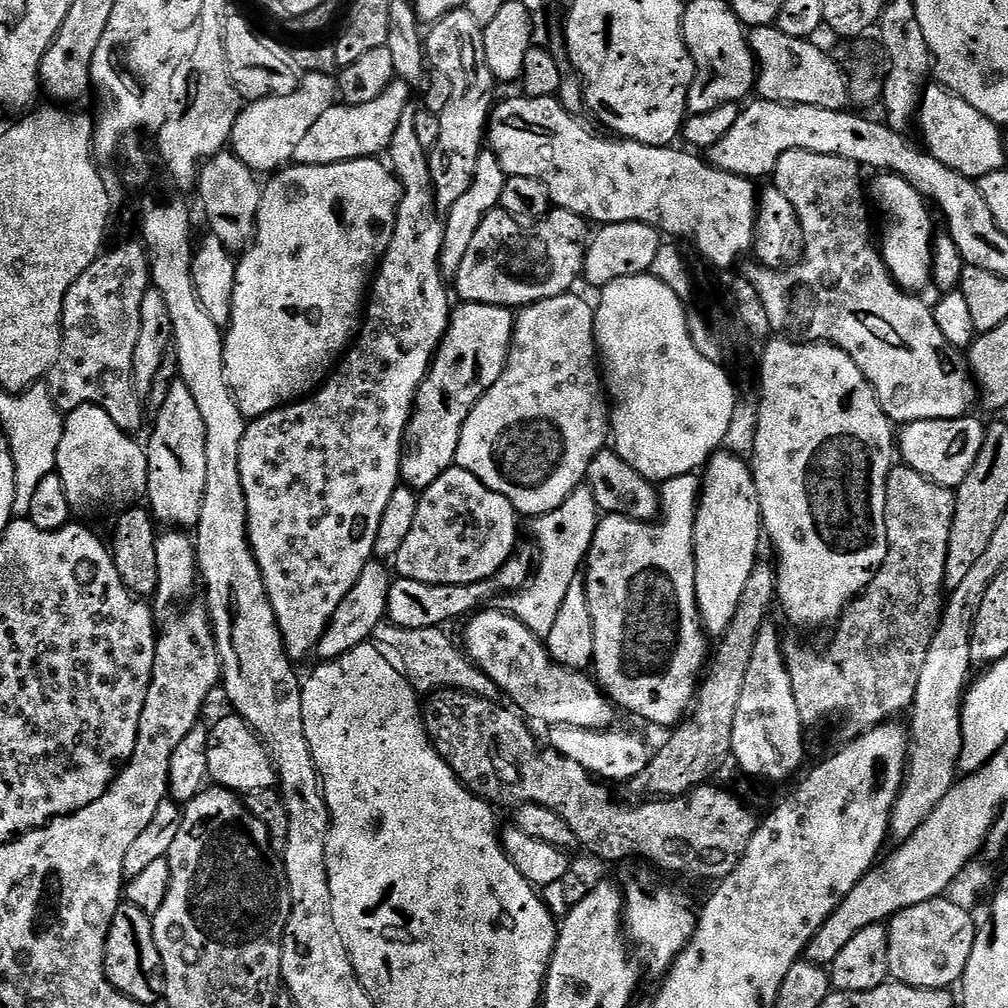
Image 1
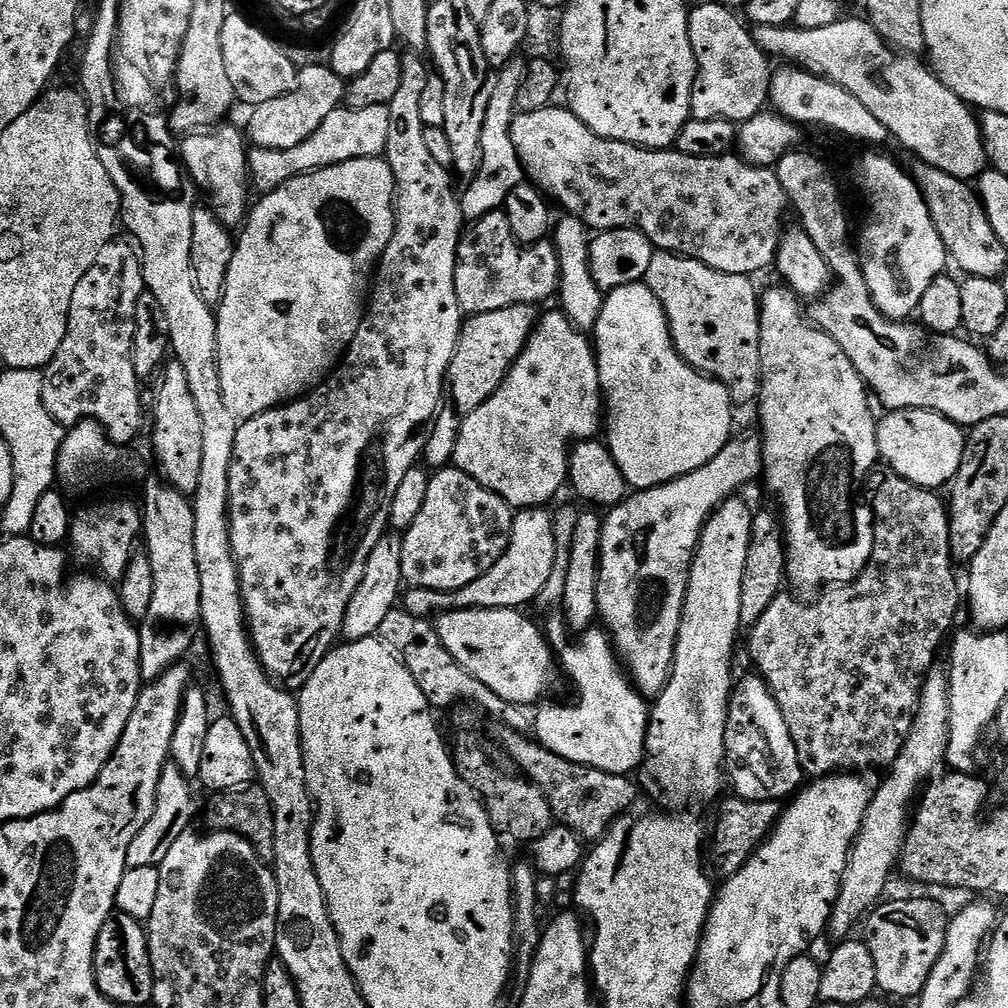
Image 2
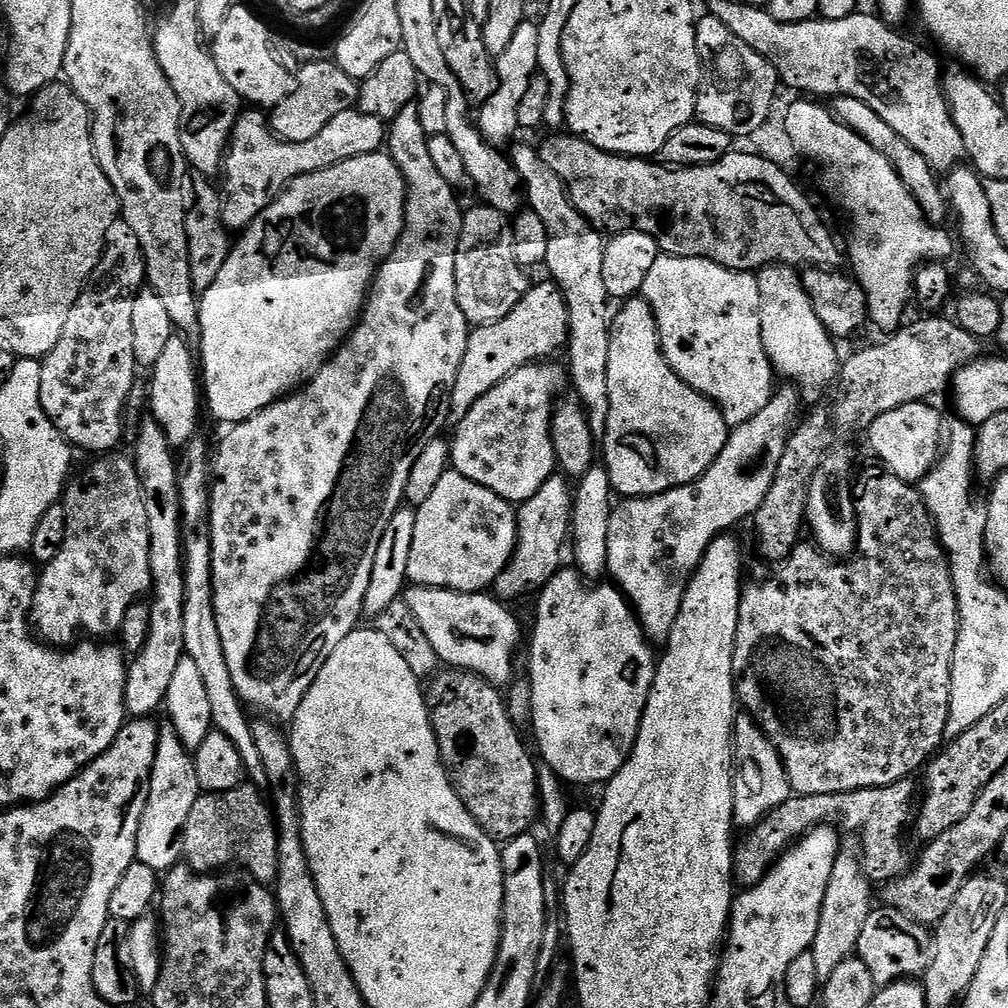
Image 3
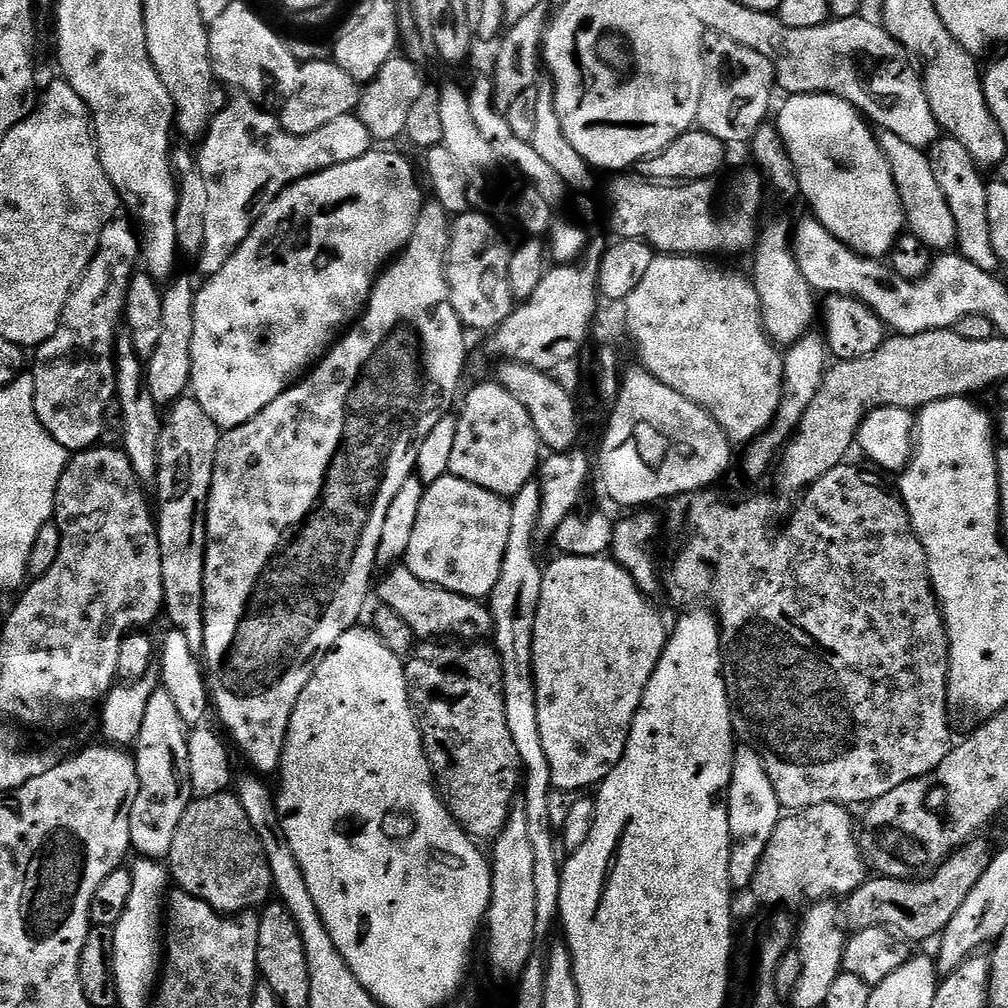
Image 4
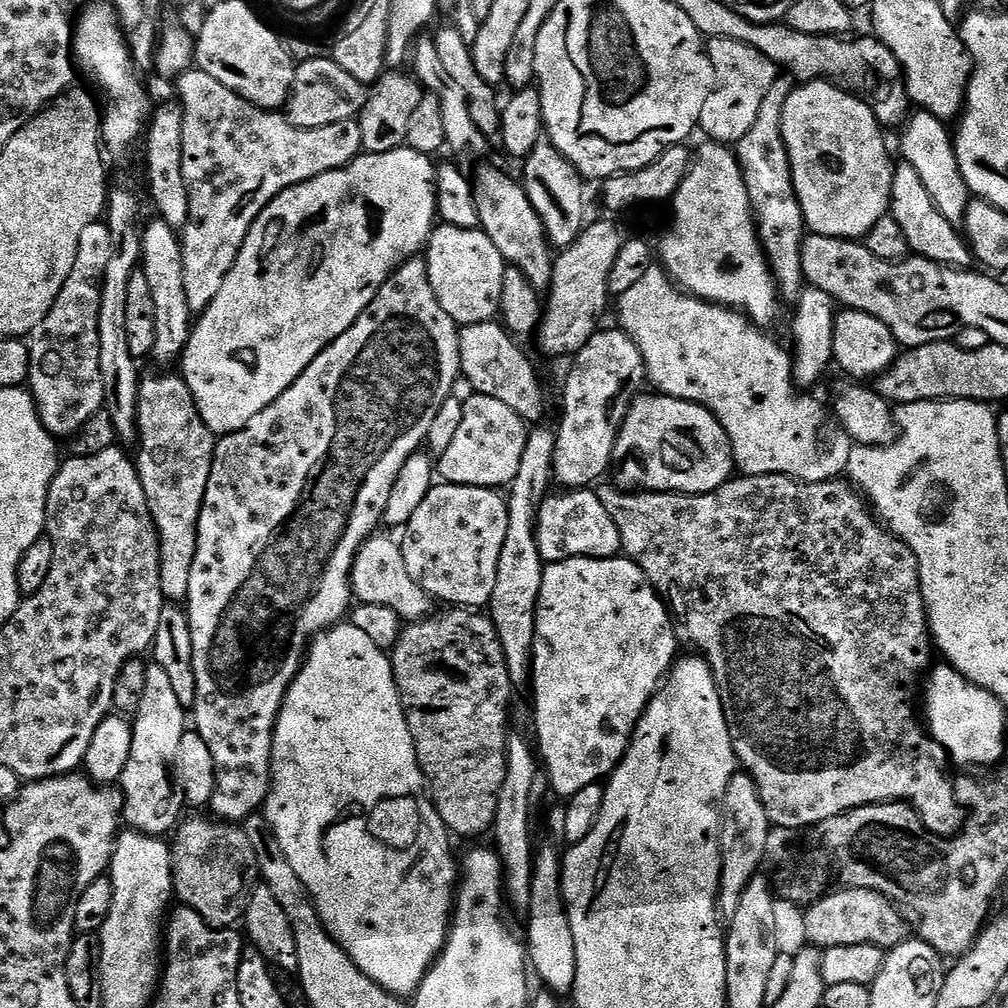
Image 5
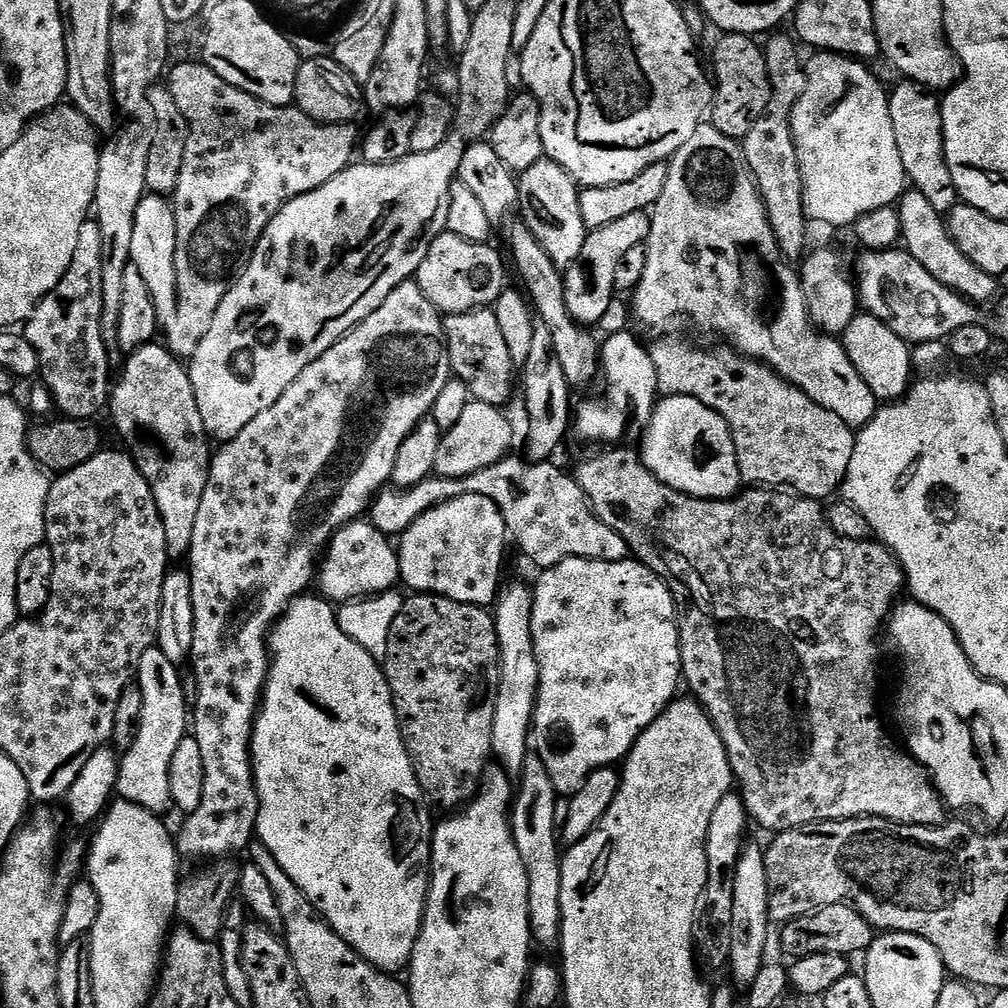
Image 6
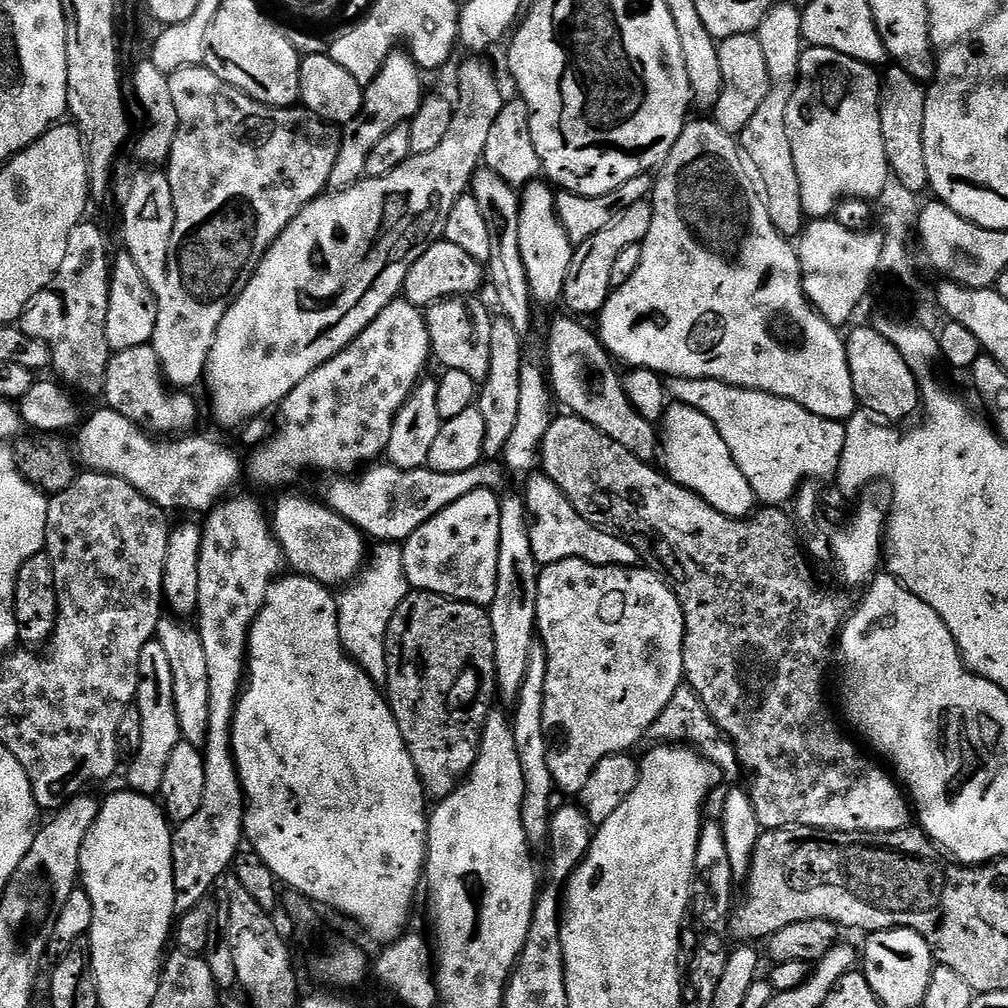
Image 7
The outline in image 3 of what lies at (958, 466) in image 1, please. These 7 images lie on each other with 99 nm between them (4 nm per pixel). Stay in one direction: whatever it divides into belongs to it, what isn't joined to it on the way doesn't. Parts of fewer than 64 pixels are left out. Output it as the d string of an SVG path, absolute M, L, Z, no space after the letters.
M928 402L898 406L898 410L890 410L867 425L866 433L872 443L872 452L888 467L885 469L891 475L909 482L919 482L939 460L942 451L942 424L940 428L940 416L932 406Z

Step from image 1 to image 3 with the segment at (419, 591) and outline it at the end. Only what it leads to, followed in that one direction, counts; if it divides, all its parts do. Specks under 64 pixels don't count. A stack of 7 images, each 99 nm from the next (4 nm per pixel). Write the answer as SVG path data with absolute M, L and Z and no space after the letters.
M554 474L542 482L542 490L538 490L534 498L519 505L516 514L516 551L494 585L495 595L501 601L520 600L523 596L531 597L539 593L546 582L550 582L550 578L554 578L554 574L560 571L560 559L563 556L565 559L566 541L572 531L573 491L573 485L563 475Z

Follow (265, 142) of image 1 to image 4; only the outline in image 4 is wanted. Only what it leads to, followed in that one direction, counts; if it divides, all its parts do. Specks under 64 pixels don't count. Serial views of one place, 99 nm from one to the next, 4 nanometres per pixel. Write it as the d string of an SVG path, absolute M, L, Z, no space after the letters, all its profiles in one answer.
M332 60L310 61L300 70L300 85L294 95L283 101L281 112L278 112L280 125L290 134L314 134L314 130L322 130L326 122L334 122L334 118L353 115L356 103L360 101L361 85L346 70L339 68Z

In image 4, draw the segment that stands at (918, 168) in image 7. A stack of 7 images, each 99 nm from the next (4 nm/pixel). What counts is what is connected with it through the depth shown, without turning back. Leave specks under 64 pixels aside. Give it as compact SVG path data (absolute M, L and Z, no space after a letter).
M949 136L937 139L928 153L938 186L946 194L951 213L954 215L956 248L959 255L974 263L974 266L981 267L982 270L997 273L1001 262L993 250L990 239L989 210L986 201L988 187L980 176L982 172L979 165L960 142Z

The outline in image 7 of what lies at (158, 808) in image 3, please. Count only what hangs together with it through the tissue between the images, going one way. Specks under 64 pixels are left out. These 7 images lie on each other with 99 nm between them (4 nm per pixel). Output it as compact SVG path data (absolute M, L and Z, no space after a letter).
M155 638L142 646L140 685L134 706L142 714L142 746L127 765L127 787L133 792L156 794L162 786L162 774L166 762L170 762L170 753L180 744L182 737L178 730L178 716L174 714L174 677L170 674L170 661L166 659L166 650L162 650L160 641Z

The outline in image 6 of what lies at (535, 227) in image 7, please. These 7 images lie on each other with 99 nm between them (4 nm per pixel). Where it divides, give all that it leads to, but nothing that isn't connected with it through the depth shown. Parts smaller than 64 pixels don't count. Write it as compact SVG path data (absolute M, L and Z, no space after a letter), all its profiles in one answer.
M547 158L534 162L530 170L519 173L518 216L534 234L548 257L557 268L566 270L582 254L582 246L588 237L589 228L580 220L580 192L575 180L552 160Z

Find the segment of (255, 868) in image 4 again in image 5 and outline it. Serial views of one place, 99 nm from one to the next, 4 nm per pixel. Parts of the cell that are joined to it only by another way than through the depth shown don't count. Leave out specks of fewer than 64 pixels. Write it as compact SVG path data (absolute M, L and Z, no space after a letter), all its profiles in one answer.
M208 814L190 816L175 829L176 841L170 844L175 899L196 911L211 928L232 928L241 923L248 904L245 893L260 875L254 846L239 823L221 822Z

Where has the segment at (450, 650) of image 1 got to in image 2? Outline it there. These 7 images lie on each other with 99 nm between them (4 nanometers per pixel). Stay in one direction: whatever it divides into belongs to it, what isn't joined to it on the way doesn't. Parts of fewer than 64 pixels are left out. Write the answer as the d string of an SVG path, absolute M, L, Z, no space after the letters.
M397 606L390 614L386 614L378 636L404 663L414 682L418 682L422 694L426 694L426 702L430 702L432 709L452 708L459 700L465 700L468 704L477 704L494 719L501 720L507 731L517 732L522 736L532 736L535 733L537 709L531 704L515 704L506 702L506 698L498 698L498 694L494 694L490 686L485 686L478 682L478 678L474 678L474 674L462 670L462 666L454 662L454 654L450 654L450 650L442 646L442 638L438 638L438 630L431 619L415 616Z

